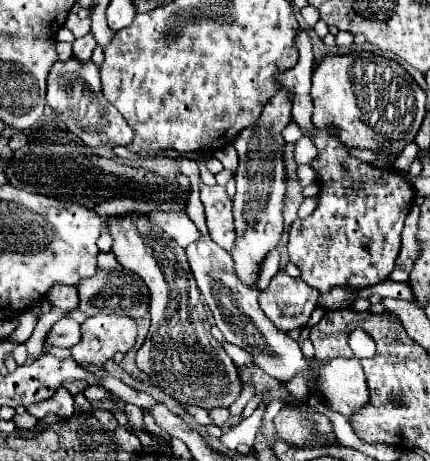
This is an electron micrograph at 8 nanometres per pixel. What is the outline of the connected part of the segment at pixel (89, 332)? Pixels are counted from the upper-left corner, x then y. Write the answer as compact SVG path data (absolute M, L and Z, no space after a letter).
M98 314L82 323L82 341L72 347L78 363L104 365L118 351L130 351L136 343L136 320L128 316Z

